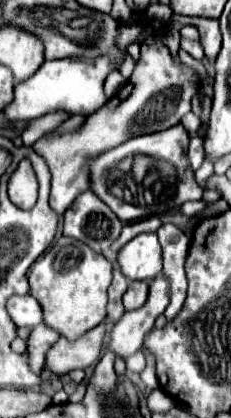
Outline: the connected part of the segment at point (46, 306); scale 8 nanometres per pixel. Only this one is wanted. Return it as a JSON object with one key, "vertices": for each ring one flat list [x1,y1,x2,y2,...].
{"vertices":[[69,237,57,239,31,267,31,295,45,311,45,325,61,331,67,339,79,339,97,327,107,315,107,287,111,283,111,263,91,251,85,243]]}

